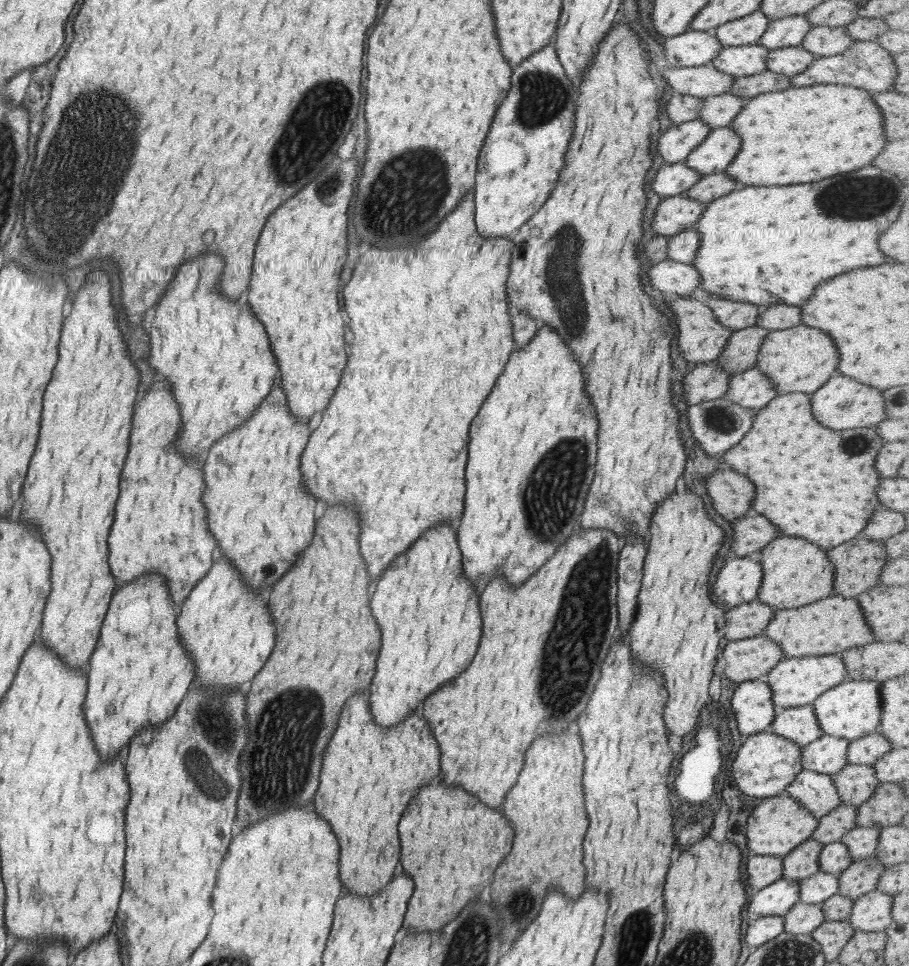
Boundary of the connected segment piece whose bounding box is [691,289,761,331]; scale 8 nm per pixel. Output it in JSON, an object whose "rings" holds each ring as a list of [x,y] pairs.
{"rings":[[[702,289],[695,292],[691,298],[702,302],[711,309],[715,320],[726,326],[729,331],[737,331],[753,326],[761,308],[749,302],[739,302],[738,300],[725,300],[714,294],[703,292]]]}

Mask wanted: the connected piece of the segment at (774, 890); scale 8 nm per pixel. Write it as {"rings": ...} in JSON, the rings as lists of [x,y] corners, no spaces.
{"rings":[[[781,878],[771,885],[753,892],[753,896],[747,904],[747,912],[751,918],[782,917],[797,901],[799,901],[799,882]]]}

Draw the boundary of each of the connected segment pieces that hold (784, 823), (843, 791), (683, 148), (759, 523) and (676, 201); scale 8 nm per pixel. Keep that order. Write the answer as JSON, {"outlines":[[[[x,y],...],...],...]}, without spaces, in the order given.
{"outlines":[[[[786,795],[762,798],[757,802],[757,806],[753,806],[747,818],[747,848],[755,855],[782,858],[799,844],[807,841],[816,827],[817,819],[805,808],[801,808],[792,798]]],[[[847,763],[830,777],[841,804],[854,807],[865,802],[880,784],[871,765]]],[[[698,119],[671,125],[659,134],[655,142],[656,155],[661,158],[663,165],[683,162],[705,140],[709,130],[711,128]]],[[[737,518],[731,522],[731,540],[729,550],[732,556],[754,556],[767,542],[771,542],[777,536],[777,530],[763,518]]],[[[683,194],[662,197],[655,206],[649,228],[655,234],[668,237],[685,229],[693,229],[706,203],[687,198]]]]}

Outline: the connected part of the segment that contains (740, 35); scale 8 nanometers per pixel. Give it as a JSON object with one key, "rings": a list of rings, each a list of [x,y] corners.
{"rings":[[[760,10],[723,23],[711,30],[721,47],[745,46],[757,42],[769,20]]]}

